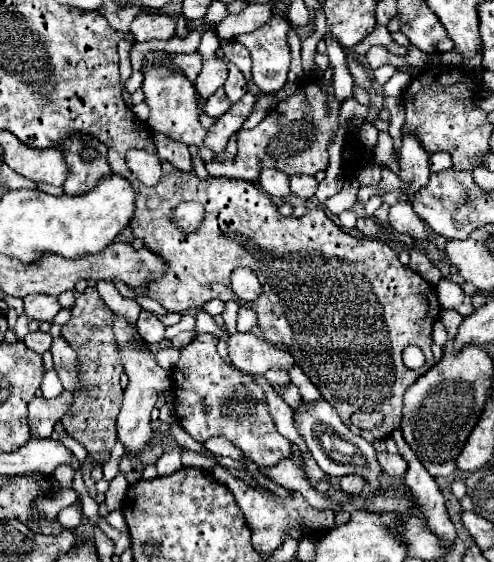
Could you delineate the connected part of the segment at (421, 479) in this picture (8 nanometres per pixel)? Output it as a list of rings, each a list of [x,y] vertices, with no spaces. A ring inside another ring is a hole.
[[[394,430],[392,438],[396,440],[402,458],[408,462],[408,472],[404,474],[404,480],[406,480],[406,486],[410,488],[410,492],[416,496],[416,504],[424,510],[428,528],[434,530],[440,536],[440,540],[450,546],[456,540],[456,528],[448,516],[448,510],[444,506],[446,500],[444,500],[438,484],[428,474],[428,470],[422,466],[422,462],[416,458],[416,454],[408,448],[406,440],[402,438],[402,432]]]

